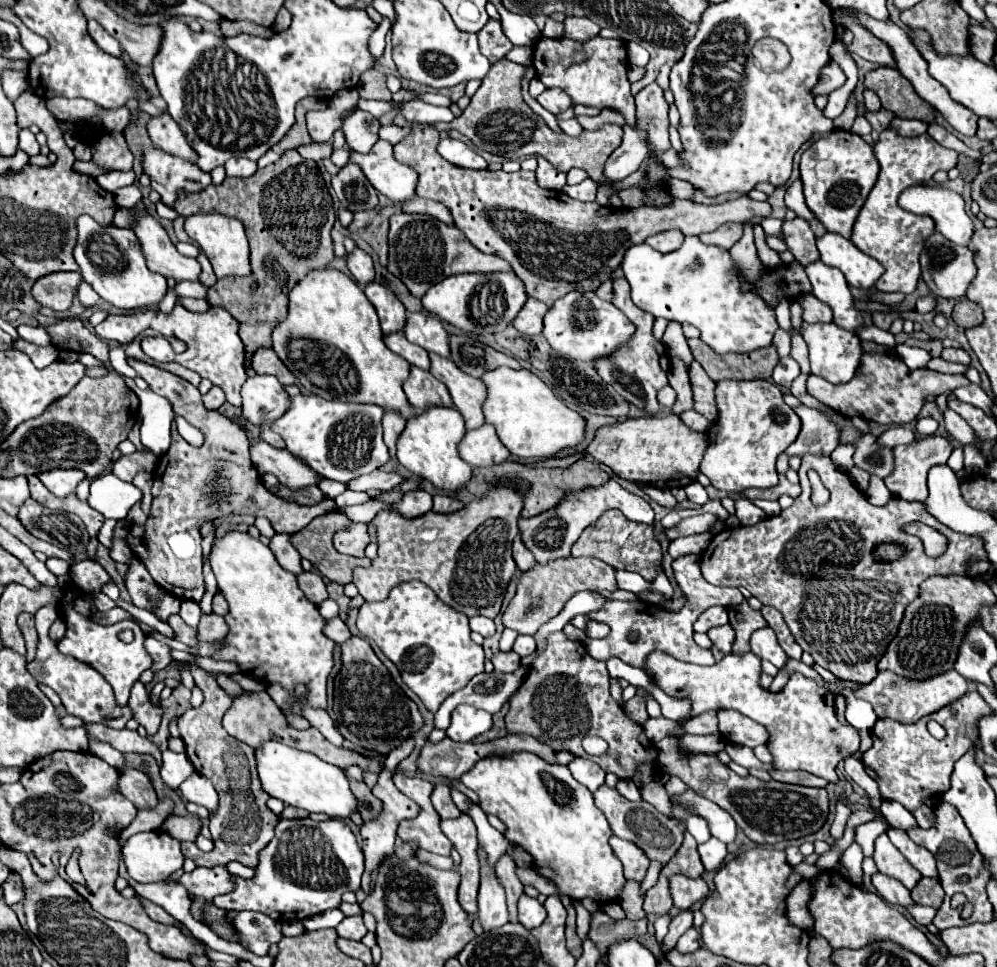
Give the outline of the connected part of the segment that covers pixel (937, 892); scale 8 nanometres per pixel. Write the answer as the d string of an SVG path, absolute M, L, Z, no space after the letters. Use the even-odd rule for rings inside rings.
M922 879L920 885L916 885L910 891L910 895L918 905L938 909L942 905L942 899L944 899L944 889L942 889L938 879Z

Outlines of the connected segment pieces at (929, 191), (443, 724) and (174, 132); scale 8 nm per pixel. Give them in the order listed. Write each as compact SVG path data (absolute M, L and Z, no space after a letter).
M920 185L906 189L900 197L902 209L928 215L936 223L936 231L948 237L956 245L968 245L974 235L974 221L966 213L964 199L944 187L938 185Z
M520 667L514 673L482 673L476 675L464 689L456 691L454 695L450 695L442 707L436 711L436 729L446 729L450 725L450 715L452 711L462 705L468 703L476 709L488 711L488 713L498 713L502 709L502 705L510 699L510 695L518 689L518 685L522 685L526 677L526 669Z
M162 113L148 121L148 135L158 149L162 149L178 159L184 159L188 163L196 163L198 155L188 145L184 133L178 129L176 121L168 113Z

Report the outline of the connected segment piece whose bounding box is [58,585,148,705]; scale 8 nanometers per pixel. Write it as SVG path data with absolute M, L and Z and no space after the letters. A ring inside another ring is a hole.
M72 585L72 587L66 589L66 597L64 597L62 603L60 603L62 617L64 617L68 629L66 629L66 635L58 641L58 649L60 649L60 653L64 653L64 655L70 655L70 657L74 657L74 659L78 659L78 661L82 661L82 663L92 665L92 667L112 685L116 703L118 703L118 705L126 705L132 683L138 681L138 677L140 677L140 673L142 673L144 669L148 669L148 655L146 655L146 651L144 651L144 647L142 647L146 635L144 635L144 631L140 629L140 625L138 625L138 623L132 623L132 621L120 621L120 623L116 623L116 625L108 625L108 627L106 627L106 625L96 625L96 623L88 621L88 619L82 617L80 613L74 613L74 611L70 609L70 601L74 601L74 599L80 597L80 595L82 595L82 591ZM126 629L130 629L130 631L134 633L134 639L132 639L130 643L124 643L124 641L118 637L118 635L120 635L122 631L126 631Z

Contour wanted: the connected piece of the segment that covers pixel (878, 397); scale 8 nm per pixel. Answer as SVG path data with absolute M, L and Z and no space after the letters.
M864 353L860 361L860 373L846 385L834 385L822 377L808 377L808 393L820 403L832 407L844 417L862 417L886 425L904 425L916 419L926 397L936 397L946 391L966 387L970 381L964 375L944 375L932 369L908 369L896 353Z

